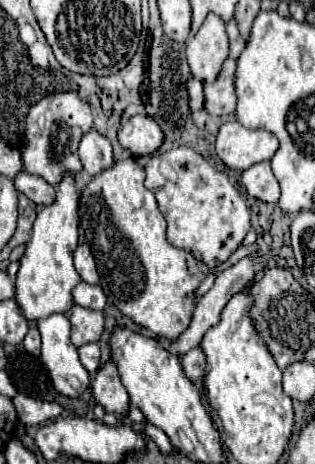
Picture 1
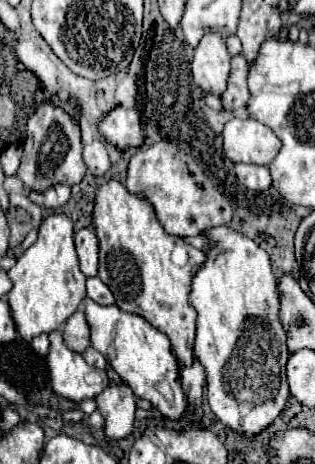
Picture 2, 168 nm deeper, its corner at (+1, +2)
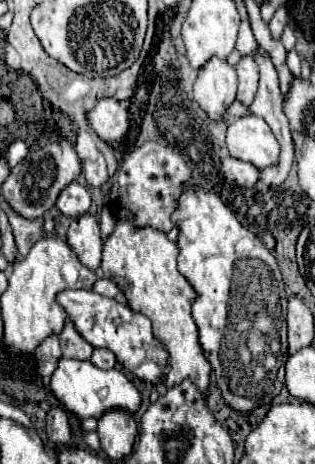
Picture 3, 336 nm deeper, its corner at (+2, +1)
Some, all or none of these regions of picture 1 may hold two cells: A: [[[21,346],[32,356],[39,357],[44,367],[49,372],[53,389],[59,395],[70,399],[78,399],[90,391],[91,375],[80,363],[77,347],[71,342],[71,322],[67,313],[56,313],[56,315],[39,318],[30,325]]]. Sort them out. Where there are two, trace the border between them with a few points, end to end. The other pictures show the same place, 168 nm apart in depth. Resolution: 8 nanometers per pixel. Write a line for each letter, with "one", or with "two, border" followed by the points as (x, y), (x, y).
A: two, border (34, 324), (40, 336), (39, 357)

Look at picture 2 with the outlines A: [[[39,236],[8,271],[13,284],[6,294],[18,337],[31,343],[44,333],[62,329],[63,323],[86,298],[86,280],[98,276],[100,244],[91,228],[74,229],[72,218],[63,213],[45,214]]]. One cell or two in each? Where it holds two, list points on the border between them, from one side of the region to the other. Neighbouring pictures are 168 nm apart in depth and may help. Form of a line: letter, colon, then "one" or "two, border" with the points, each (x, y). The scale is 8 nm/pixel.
A: two, border (75, 230), (73, 232), (73, 243), (79, 269), (87, 277)

